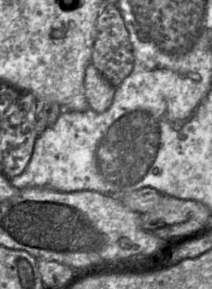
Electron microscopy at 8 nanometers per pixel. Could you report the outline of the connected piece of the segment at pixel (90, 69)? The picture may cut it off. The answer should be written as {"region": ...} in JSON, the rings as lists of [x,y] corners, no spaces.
{"region":[[[92,64],[86,68],[84,88],[90,110],[103,113],[111,106],[115,87]]]}

